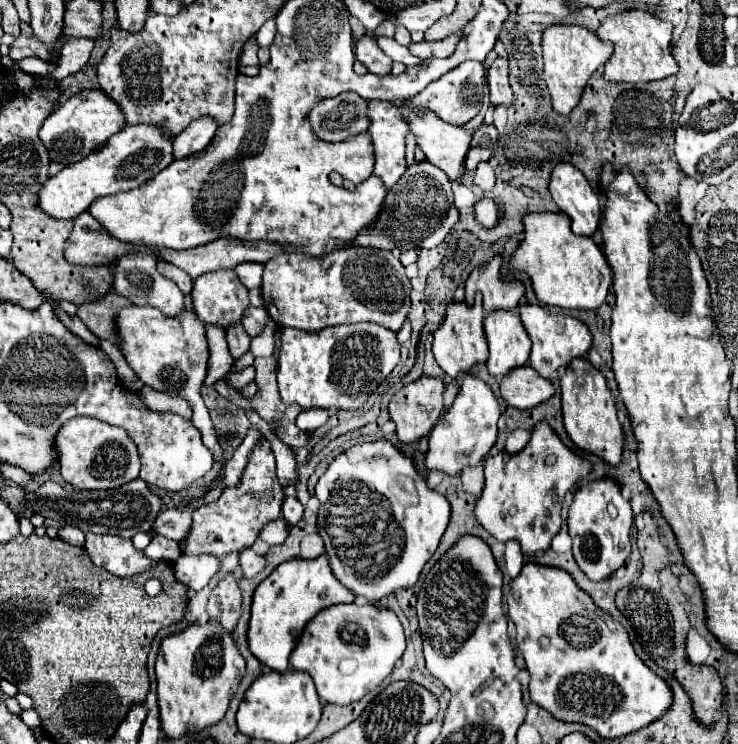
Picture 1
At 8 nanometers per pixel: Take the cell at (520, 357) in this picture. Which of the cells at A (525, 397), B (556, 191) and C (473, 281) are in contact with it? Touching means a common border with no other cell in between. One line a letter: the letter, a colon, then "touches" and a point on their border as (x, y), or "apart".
A: touches (512, 370)
B: apart
C: touches (501, 309)

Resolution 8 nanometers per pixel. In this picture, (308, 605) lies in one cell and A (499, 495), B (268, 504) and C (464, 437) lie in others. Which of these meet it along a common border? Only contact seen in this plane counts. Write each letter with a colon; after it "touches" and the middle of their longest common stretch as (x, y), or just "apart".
A: apart
B: apart
C: apart

